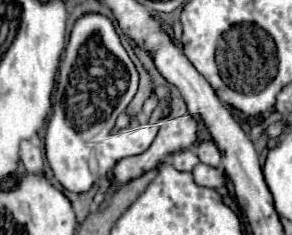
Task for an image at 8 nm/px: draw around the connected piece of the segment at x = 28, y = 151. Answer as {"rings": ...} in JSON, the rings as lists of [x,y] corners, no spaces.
{"rings":[[[25,140],[21,144],[21,162],[23,162],[27,172],[33,172],[33,174],[43,172],[43,152],[41,152],[41,148],[35,142]]]}

